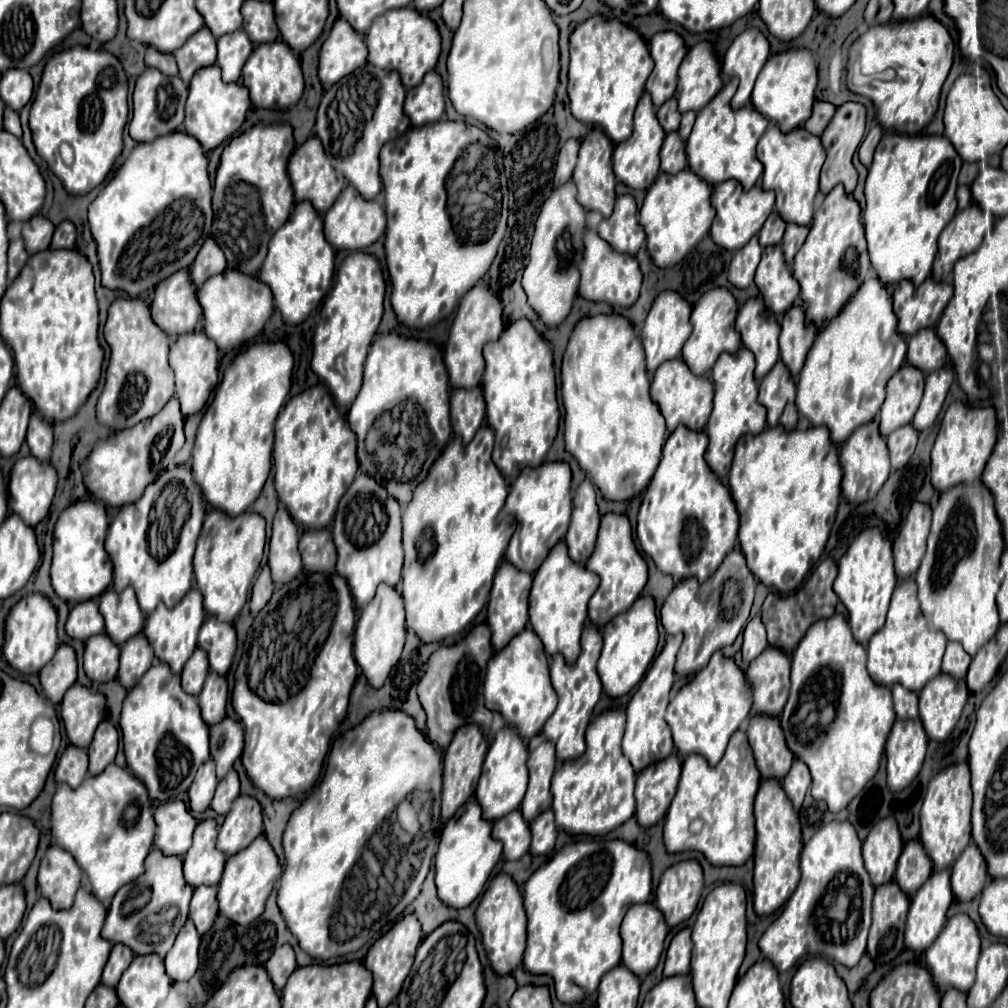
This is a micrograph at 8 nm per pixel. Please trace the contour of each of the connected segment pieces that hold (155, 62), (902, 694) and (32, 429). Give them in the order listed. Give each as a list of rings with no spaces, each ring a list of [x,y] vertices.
[[[154,46],[146,48],[146,66],[158,68],[162,74],[168,74],[168,76],[176,76],[178,74],[178,66],[176,66],[174,54],[160,52]]]
[[[900,684],[892,686],[892,698],[894,698],[894,710],[900,720],[918,718],[918,694],[902,688]]]
[[[32,412],[32,418],[30,418],[30,424],[28,424],[26,442],[30,446],[30,454],[32,456],[36,456],[40,460],[48,460],[50,458],[52,424],[48,420],[44,420],[38,412]]]

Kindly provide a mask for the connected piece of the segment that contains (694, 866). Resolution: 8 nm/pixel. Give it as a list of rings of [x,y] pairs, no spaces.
[[[682,860],[662,872],[656,888],[656,906],[664,914],[668,926],[676,926],[690,918],[700,900],[702,886],[702,868],[696,860]]]

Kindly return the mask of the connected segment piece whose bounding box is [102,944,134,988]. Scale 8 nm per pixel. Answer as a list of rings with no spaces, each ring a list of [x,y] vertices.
[[[114,944],[112,946],[112,952],[110,952],[110,958],[104,966],[104,974],[102,974],[102,984],[106,986],[116,986],[116,982],[120,980],[120,974],[128,968],[128,962],[132,962],[134,958],[134,952],[124,946],[124,944]]]

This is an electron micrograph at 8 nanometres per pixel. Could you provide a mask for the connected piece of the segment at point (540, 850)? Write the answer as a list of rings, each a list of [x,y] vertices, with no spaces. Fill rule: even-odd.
[[[544,810],[540,816],[536,816],[530,822],[530,832],[532,832],[532,844],[530,844],[530,854],[548,854],[554,850],[556,842],[556,824],[554,824],[554,814],[552,810]]]

